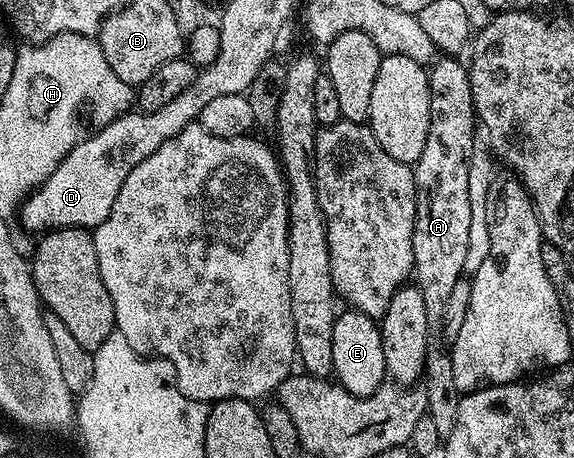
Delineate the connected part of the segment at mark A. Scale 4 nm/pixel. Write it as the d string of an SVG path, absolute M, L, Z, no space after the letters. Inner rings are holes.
M439 55L429 65L428 75L432 102L428 122L428 142L424 142L424 154L420 154L418 163L413 165L416 182L416 222L412 234L414 251L412 276L420 290L420 298L424 298L424 314L428 314L428 322L431 326L438 326L444 318L444 302L448 302L456 282L463 279L468 258L468 230L472 230L472 202L468 202L468 162L476 147L474 141L476 113L472 102L470 70L459 57Z

